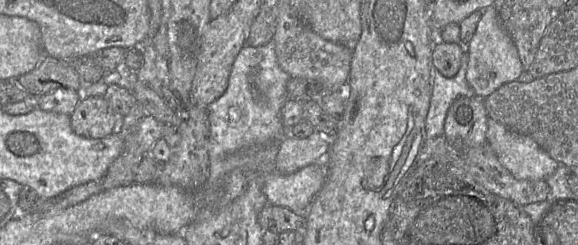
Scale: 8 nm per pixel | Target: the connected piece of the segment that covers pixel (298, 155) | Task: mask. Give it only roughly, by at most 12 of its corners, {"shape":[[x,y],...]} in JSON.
{"shape":[[319,132],[286,136],[276,171],[289,175],[321,162],[329,144]]}

